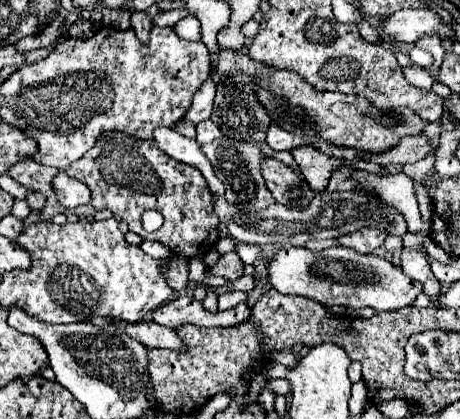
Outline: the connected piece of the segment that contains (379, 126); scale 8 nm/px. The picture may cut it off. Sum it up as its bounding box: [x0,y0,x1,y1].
[212,46,428,152]

